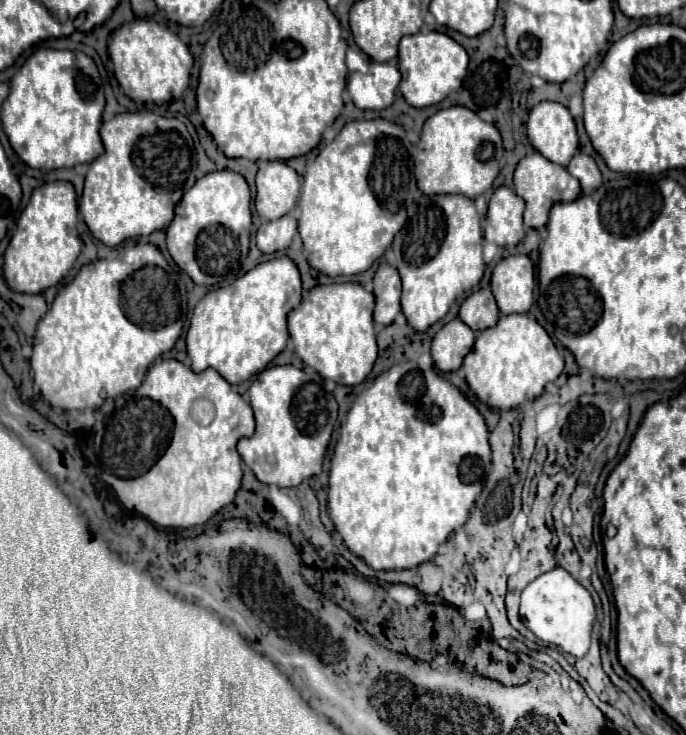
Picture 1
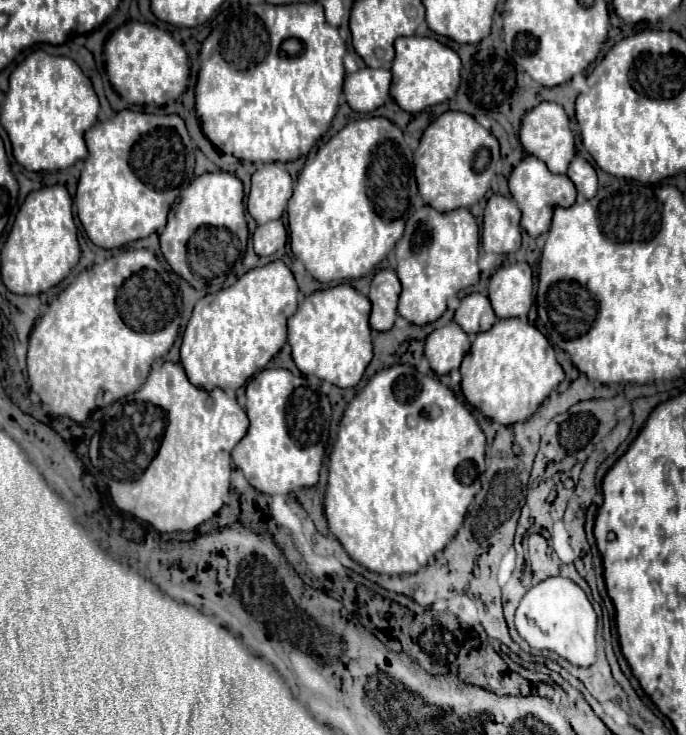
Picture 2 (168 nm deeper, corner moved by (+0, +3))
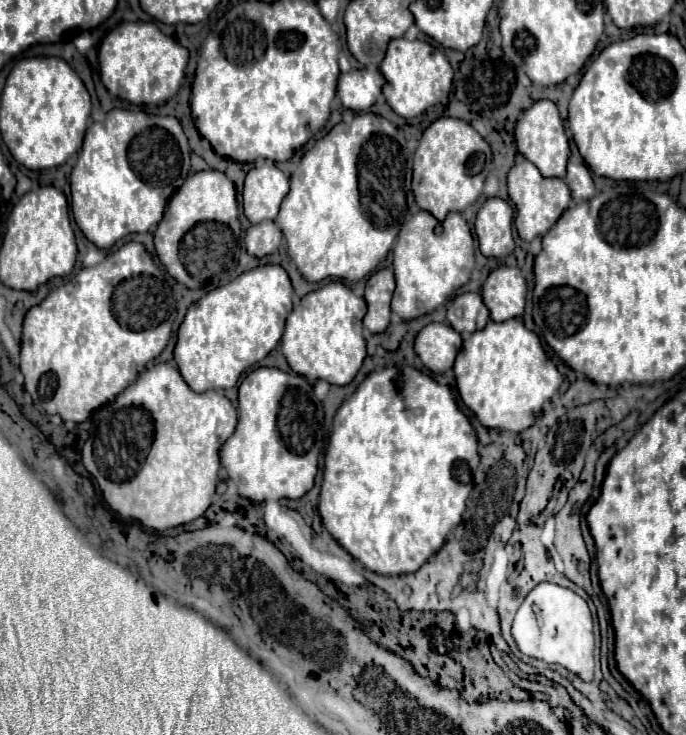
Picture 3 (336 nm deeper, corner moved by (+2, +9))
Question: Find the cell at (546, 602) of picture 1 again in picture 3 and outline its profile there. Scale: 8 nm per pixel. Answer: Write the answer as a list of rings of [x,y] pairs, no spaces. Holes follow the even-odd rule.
[[[539,583],[529,591],[513,621],[513,639],[521,653],[545,663],[561,665],[577,673],[583,681],[593,679],[593,619],[591,611],[575,591],[557,583]]]

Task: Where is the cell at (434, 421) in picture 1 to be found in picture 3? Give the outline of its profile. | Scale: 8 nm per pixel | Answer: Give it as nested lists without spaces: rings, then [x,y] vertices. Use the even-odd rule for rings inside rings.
[[[385,367],[367,375],[367,379],[355,389],[355,393],[343,401],[335,419],[333,419],[333,433],[325,451],[325,475],[319,495],[319,515],[323,527],[339,541],[339,545],[351,553],[353,559],[361,561],[369,571],[379,575],[401,575],[401,573],[415,573],[433,553],[435,547],[445,543],[447,533],[461,521],[467,497],[473,489],[473,469],[479,465],[479,441],[471,421],[463,415],[457,407],[449,387],[439,385],[435,379],[417,371],[413,367]]]

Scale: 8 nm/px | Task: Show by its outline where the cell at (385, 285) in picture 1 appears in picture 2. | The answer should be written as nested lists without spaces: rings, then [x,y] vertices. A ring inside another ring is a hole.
[[[381,269],[371,283],[369,301],[373,305],[369,325],[375,331],[389,331],[397,317],[397,299],[401,293],[401,283],[393,269]]]

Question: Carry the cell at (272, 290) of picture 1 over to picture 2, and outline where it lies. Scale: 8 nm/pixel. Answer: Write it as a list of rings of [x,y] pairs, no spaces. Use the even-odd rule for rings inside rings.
[[[273,261],[263,267],[251,269],[233,287],[199,299],[181,343],[181,363],[185,367],[189,381],[203,391],[211,391],[213,387],[219,387],[223,391],[235,391],[241,385],[245,385],[247,379],[259,373],[285,345],[287,319],[297,311],[297,293],[299,291],[293,273],[285,267],[283,261]]]

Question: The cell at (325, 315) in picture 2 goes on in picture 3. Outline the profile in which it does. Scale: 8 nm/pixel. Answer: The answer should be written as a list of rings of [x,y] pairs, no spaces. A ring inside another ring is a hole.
[[[331,281],[325,287],[307,293],[301,303],[289,313],[281,339],[281,349],[289,367],[311,381],[325,379],[333,385],[351,383],[365,359],[365,311],[365,299],[357,297],[339,281]]]

